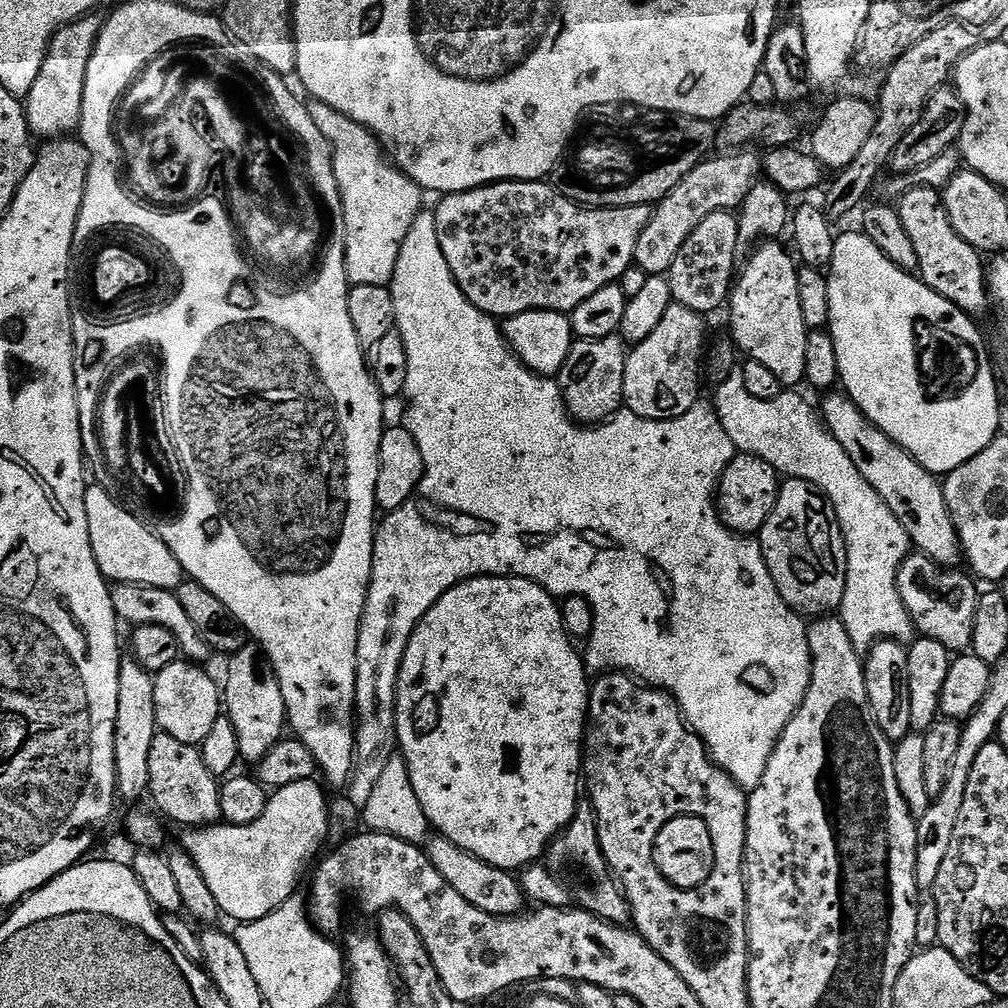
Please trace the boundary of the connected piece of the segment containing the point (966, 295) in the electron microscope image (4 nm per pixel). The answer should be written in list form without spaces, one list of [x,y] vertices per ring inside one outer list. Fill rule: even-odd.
[[[912,186],[912,189],[901,198],[898,211],[910,242],[918,253],[919,277],[930,290],[942,294],[954,306],[973,318],[989,315],[990,297],[988,295],[988,273],[985,257],[966,238],[958,235],[958,230],[950,226],[946,214],[944,197],[937,189],[927,186]],[[985,260],[985,264],[984,264]]]

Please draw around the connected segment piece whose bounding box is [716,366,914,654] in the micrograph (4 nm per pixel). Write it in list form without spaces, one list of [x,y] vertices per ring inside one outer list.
[[[737,366],[726,379],[719,381],[716,400],[720,404],[744,404],[744,428],[748,431],[749,453],[758,455],[770,466],[774,466],[781,477],[793,480],[805,480],[819,488],[842,521],[844,529],[844,545],[846,546],[846,562],[848,577],[846,578],[845,601],[857,600],[860,603],[860,632],[855,633],[856,648],[864,654],[879,640],[898,640],[908,642],[913,639],[914,625],[902,598],[898,594],[896,579],[900,563],[910,555],[910,541],[902,522],[894,518],[890,506],[882,502],[878,490],[858,474],[858,466],[850,462],[850,454],[838,446],[838,442],[826,430],[822,430],[822,420],[817,409],[812,408],[799,396],[799,391],[781,391],[778,398],[763,400],[754,398],[750,390],[744,388],[744,369]]]

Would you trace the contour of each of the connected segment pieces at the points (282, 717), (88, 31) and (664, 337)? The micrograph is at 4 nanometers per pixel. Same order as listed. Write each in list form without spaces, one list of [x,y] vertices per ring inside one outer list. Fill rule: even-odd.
[[[250,642],[242,650],[231,653],[229,660],[232,661],[228,664],[228,677],[222,680],[222,708],[238,733],[241,761],[255,766],[274,750],[279,740],[285,739],[288,724],[286,702],[282,698],[282,686],[276,671],[259,644]]]
[[[93,10],[86,16],[63,24],[54,34],[46,50],[42,70],[38,70],[38,78],[23,101],[24,112],[28,115],[28,130],[33,137],[64,138],[79,129],[82,94],[88,91],[86,70],[90,66],[90,58],[94,54],[100,31],[104,28],[105,17],[99,16],[100,14],[99,11]]]
[[[674,302],[666,310],[662,322],[658,322],[654,334],[628,352],[624,379],[627,411],[647,420],[669,420],[686,414],[686,410],[690,410],[701,399],[704,320],[701,313]]]

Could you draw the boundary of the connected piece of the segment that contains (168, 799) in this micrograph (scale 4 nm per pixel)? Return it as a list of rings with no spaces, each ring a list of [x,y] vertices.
[[[157,731],[154,742],[150,742],[148,792],[150,800],[152,796],[156,803],[155,811],[165,821],[184,824],[185,829],[205,828],[208,824],[221,823],[220,785],[218,777],[206,770],[206,762],[202,762],[202,754],[197,745],[178,742],[178,738],[170,738],[170,734]]]

